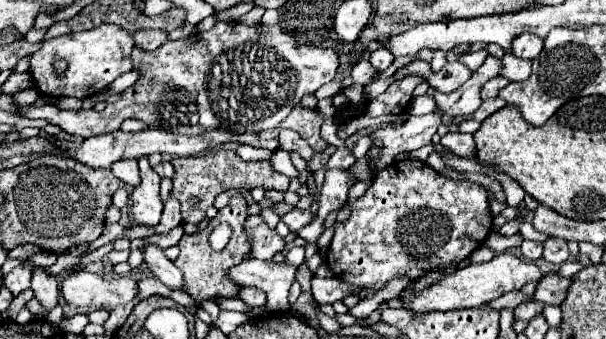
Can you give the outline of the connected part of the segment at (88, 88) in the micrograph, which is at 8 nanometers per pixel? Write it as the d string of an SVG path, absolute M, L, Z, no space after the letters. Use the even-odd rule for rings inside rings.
M101 24L101 28L93 28L87 32L73 32L59 38L49 38L43 42L41 50L31 56L31 76L41 94L61 94L75 98L89 98L101 90L105 90L117 76L133 70L131 50L135 42L133 36L115 24ZM61 56L69 60L69 72L65 76L57 76L53 72L53 58Z

